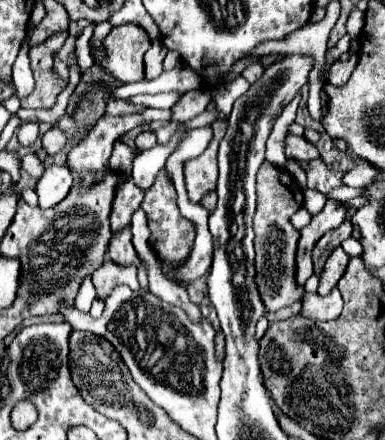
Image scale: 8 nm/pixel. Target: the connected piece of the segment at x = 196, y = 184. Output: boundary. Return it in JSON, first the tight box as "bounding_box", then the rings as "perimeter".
{"bounding_box":[184,120,226,202],"perimeter":[[[218,120],[212,124],[212,140],[208,148],[198,156],[186,162],[184,166],[184,176],[186,176],[186,188],[188,188],[188,198],[192,202],[200,202],[204,194],[216,190],[216,178],[218,178],[218,144],[226,134],[226,120]]]}

